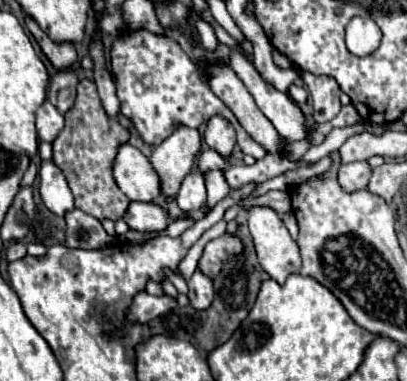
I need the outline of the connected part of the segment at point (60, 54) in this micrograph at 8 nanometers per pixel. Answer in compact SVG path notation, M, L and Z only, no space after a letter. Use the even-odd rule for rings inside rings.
M26 16L26 26L32 32L32 36L36 38L36 42L40 44L42 52L54 64L56 70L70 68L76 62L76 50L74 50L72 42L54 42L54 40L50 40L48 34L30 16Z

